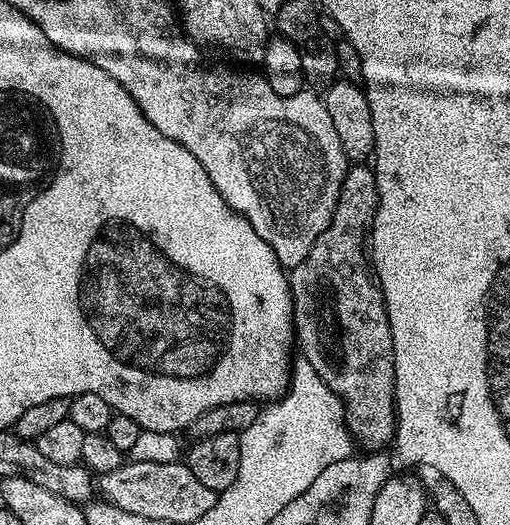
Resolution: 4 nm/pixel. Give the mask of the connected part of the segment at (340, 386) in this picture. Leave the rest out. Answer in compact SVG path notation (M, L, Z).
M347 166L346 176L340 185L340 197L336 201L336 209L332 213L332 221L324 229L324 233L320 233L320 237L316 237L316 245L312 245L308 257L304 257L304 261L300 261L300 265L296 265L288 275L290 281L290 300L294 306L294 334L296 336L297 350L302 350L299 351L301 358L306 359L308 365L312 365L312 369L316 369L316 373L320 373L320 381L324 381L324 385L328 385L328 389L332 389L332 393L336 393L342 398L342 406L346 408L346 428L350 430L351 436L359 448L366 447L362 449L389 448L394 437L394 429L396 426L392 329L388 321L386 302L382 296L382 289L378 286L375 276L372 274L372 263L368 258L368 229L373 228L374 214L377 208L378 190L376 189L376 177L374 176L373 166Z

